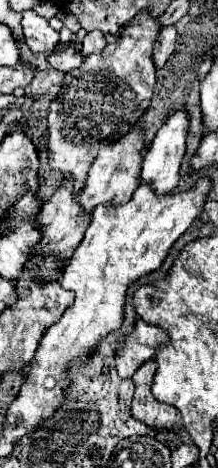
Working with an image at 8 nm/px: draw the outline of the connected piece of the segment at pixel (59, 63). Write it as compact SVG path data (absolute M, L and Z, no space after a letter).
M69 41L65 47L59 47L57 51L53 51L53 53L49 55L49 65L55 67L57 71L67 73L67 71L79 67L79 65L83 63L83 59L85 59L85 57L81 55L81 51L75 49L75 43Z

